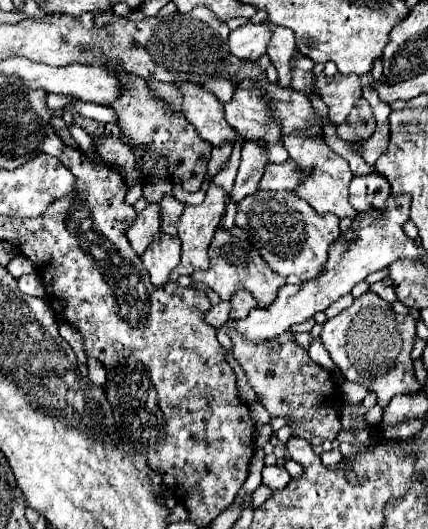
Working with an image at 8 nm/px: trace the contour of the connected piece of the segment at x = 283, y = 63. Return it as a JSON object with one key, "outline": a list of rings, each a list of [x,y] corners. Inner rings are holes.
{"outline":[[[266,23],[266,25],[268,29],[272,29],[272,41],[268,43],[268,57],[278,69],[278,85],[290,87],[290,81],[292,81],[290,61],[292,61],[292,53],[296,47],[294,33],[280,25],[272,25],[272,23]]]}

